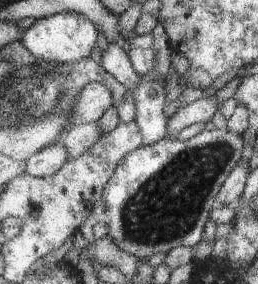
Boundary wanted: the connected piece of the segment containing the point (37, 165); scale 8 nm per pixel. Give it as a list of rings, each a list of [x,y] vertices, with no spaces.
[[[62,139],[32,154],[26,160],[25,173],[34,177],[53,176],[68,160],[68,150]]]

